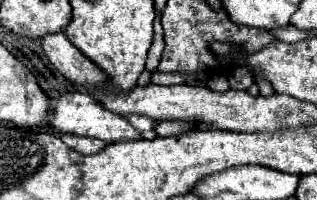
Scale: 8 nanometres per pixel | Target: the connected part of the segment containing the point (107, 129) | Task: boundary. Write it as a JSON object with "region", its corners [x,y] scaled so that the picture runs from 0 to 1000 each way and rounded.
{"region":[[[227,455],[215,485],[189,485],[183,505],[164,515],[164,635],[189,665],[233,665],[233,675],[265,675],[265,685],[297,685],[297,695],[322,695],[341,715],[366,715],[385,695],[442,695],[448,665],[391,585],[372,565],[353,565],[341,545],[328,545],[309,505],[297,505],[284,475]]]}

